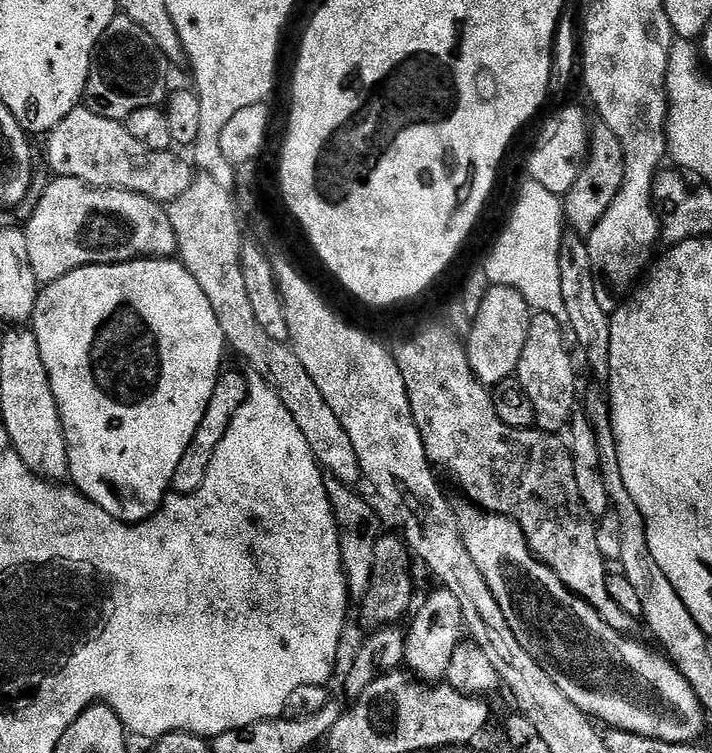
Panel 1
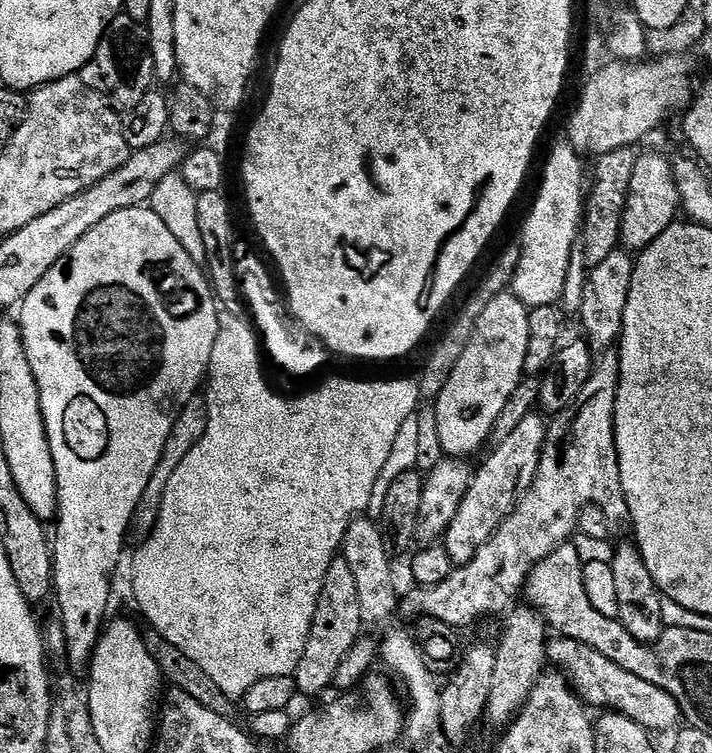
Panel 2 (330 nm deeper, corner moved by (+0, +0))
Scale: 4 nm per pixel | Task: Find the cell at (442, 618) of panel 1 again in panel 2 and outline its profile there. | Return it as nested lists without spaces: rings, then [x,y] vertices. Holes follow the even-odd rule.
[[[531,411],[509,437],[495,445],[496,450],[480,470],[475,471],[465,500],[442,540],[442,547],[447,550],[453,565],[469,564],[482,546],[486,546],[496,531],[512,517],[524,495],[532,488],[548,437],[549,421],[543,418],[539,411]]]

